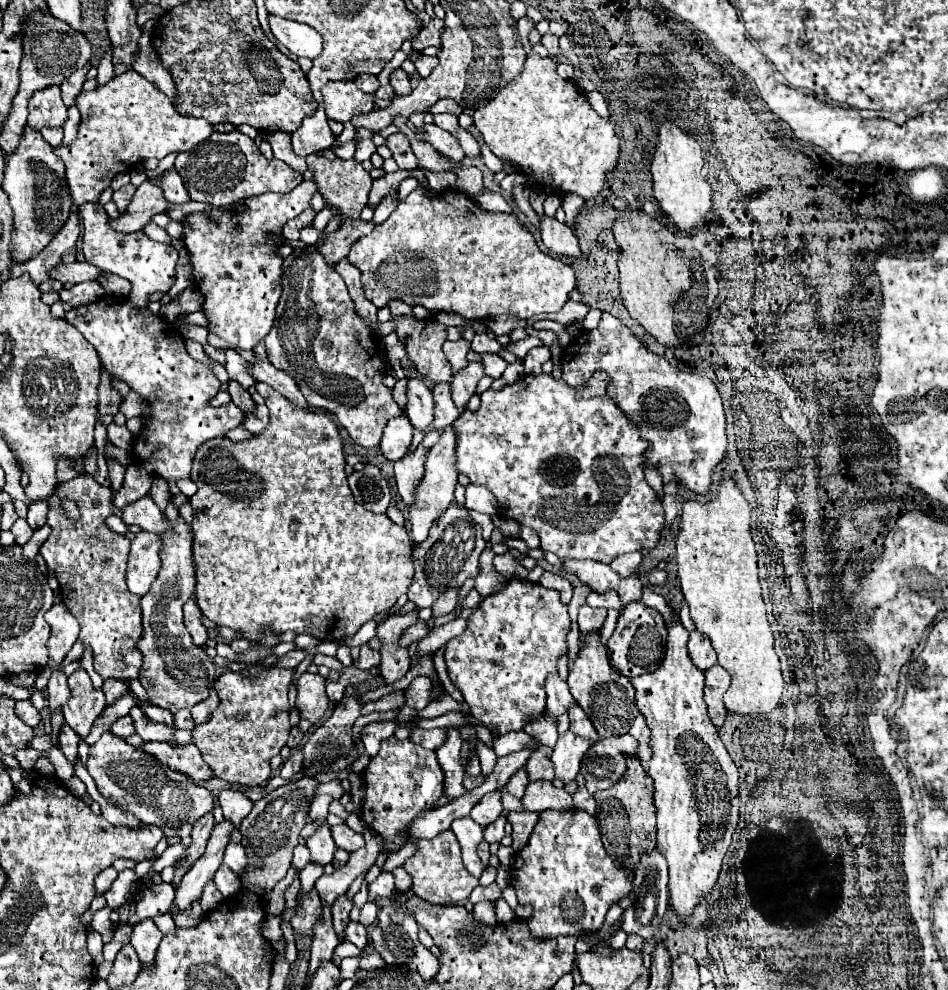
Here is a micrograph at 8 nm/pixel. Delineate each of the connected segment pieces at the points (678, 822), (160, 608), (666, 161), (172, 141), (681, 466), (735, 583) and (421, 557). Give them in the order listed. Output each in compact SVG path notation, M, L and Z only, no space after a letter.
M678 616L674 620L672 626L668 626L668 652L666 652L666 658L664 662L650 674L640 674L636 678L632 678L632 686L636 688L636 704L638 704L638 710L642 712L642 716L646 718L646 724L648 728L652 730L650 734L650 748L652 748L652 758L648 762L648 774L650 778L654 780L654 806L656 806L656 818L658 818L658 826L656 826L656 836L658 836L658 842L656 842L656 848L660 848L660 852L664 852L664 858L668 862L668 872L670 872L670 882L668 882L668 892L670 892L670 906L672 910L676 912L676 916L680 920L688 918L694 914L696 906L700 904L700 900L710 894L710 890L714 888L716 880L718 880L718 874L720 874L720 866L722 866L722 858L732 842L732 834L738 826L738 768L736 764L732 762L732 758L728 756L720 736L718 736L718 730L710 724L710 718L706 714L706 704L702 700L702 690L704 690L704 672L700 672L690 656L688 656L688 650L686 650L686 642L688 642L688 632L682 628Z
M182 518L170 522L176 536L162 536L162 570L150 592L142 596L144 634L138 642L144 654L140 682L150 696L150 704L168 712L192 708L202 698L208 698L210 688L216 680L216 666L204 648L192 644L192 638L182 622L182 604L194 594L194 560L192 560L192 534Z
M664 122L658 130L658 146L653 155L651 174L653 178L653 195L662 212L672 220L676 230L692 232L706 222L706 214L712 210L712 186L700 174L704 166L700 144L688 136L678 126Z
M130 70L122 76L112 78L106 86L96 88L92 92L82 92L76 100L78 110L82 114L78 138L72 142L72 146L58 146L54 152L64 160L66 164L66 180L70 186L70 194L74 198L74 204L80 206L84 202L98 202L98 196L102 190L106 190L112 182L112 178L118 172L128 172L132 166L140 164L146 158L164 158L170 152L184 152L200 144L212 134L212 124L202 118L188 118L180 116L174 108L174 104L168 100L166 94L156 90L148 80L144 80L138 72Z
M602 312L598 328L572 338L562 356L562 378L568 386L586 384L594 372L608 374L606 394L650 442L644 452L644 468L658 470L664 484L680 482L694 494L708 496L712 470L724 460L728 448L726 414L716 384L700 374L682 372L666 358L648 352L610 312Z
M724 480L718 492L718 498L706 504L684 502L680 534L676 538L676 562L678 578L682 584L684 600L690 608L690 616L698 632L704 632L716 654L718 664L732 676L732 684L724 694L724 704L728 712L758 718L770 714L778 708L780 696L784 690L780 660L774 652L774 634L766 618L766 606L760 596L758 568L756 568L756 548L750 534L750 506L742 492L736 488L734 480Z
M452 504L430 528L428 538L412 548L412 564L414 564L414 578L408 588L408 598L418 606L426 608L432 606L442 592L450 588L462 586L468 578L476 578L480 572L480 552L486 548L486 542L482 538L482 528L472 522L466 508L460 508Z

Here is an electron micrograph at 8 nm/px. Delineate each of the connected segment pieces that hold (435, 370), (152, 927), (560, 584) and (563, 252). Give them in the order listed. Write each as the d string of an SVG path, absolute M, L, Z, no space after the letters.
M394 316L392 320L412 366L432 382L450 380L452 368L442 352L442 344L448 338L446 326L434 318L420 320L416 316Z
M148 918L148 920L134 924L130 944L138 952L142 968L152 968L152 960L156 958L156 948L160 946L162 938L164 938L164 934L158 930L154 920Z
M544 572L542 574L542 578L540 578L540 584L544 586L544 588L554 588L554 590L558 590L560 592L560 596L562 596L562 602L564 604L568 604L570 602L570 598L572 598L572 584L564 578L564 576L560 576L560 574L552 574L552 572Z
M542 218L540 224L540 232L542 232L542 242L544 246L552 252L552 254L560 254L560 256L570 256L570 258L582 258L582 250L578 246L578 238L574 236L574 232L560 224L556 218Z

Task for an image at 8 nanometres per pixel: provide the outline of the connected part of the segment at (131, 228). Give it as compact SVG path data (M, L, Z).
M146 180L136 190L128 212L118 220L110 220L110 224L120 232L136 232L142 230L150 218L158 212L168 212L170 202L164 200L164 192L160 188L160 180Z

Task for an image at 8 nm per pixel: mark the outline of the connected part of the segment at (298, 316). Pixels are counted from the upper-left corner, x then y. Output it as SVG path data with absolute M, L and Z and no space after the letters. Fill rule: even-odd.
M318 252L290 254L284 258L282 296L276 306L274 326L264 342L268 360L298 380L308 406L334 414L356 444L376 448L386 422L392 416L400 416L402 410L394 402L392 390L384 384L384 376L388 374L386 354L380 350L378 340L374 342L368 320L354 310L342 276ZM300 370L320 370L324 376L334 374L334 390L346 390L346 404L320 394Z

